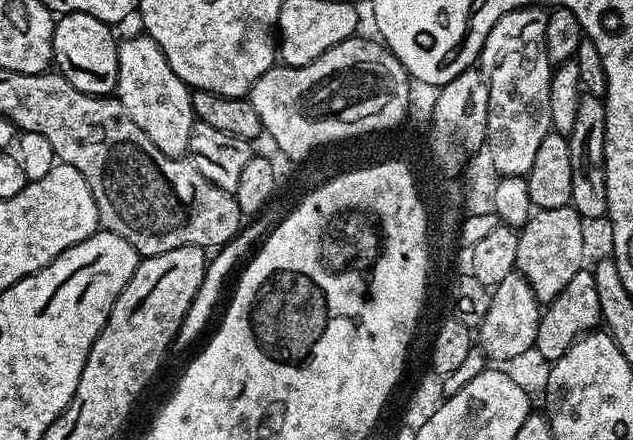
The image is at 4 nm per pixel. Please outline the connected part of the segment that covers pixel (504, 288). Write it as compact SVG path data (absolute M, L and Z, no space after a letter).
M517 270L503 278L492 291L490 307L476 332L478 346L487 359L503 364L535 347L542 306L533 288Z

